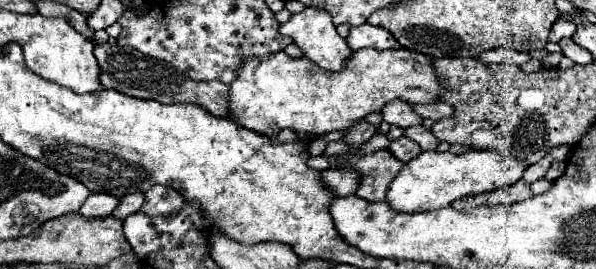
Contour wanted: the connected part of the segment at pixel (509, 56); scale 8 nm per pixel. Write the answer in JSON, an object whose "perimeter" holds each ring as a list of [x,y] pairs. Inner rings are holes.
{"perimeter":[[[491,49],[487,53],[481,53],[479,59],[483,63],[515,63],[515,65],[523,65],[523,63],[531,61],[531,55],[511,51],[511,49]]]}

